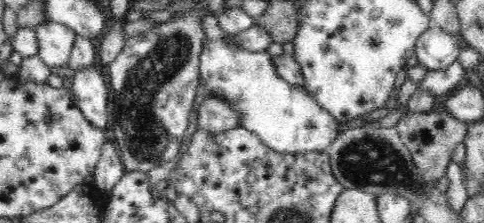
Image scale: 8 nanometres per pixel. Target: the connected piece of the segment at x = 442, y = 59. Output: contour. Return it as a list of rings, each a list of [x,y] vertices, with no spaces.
[[[432,25],[418,36],[412,61],[421,64],[429,72],[446,70],[450,64],[458,60],[462,46],[460,36]]]

